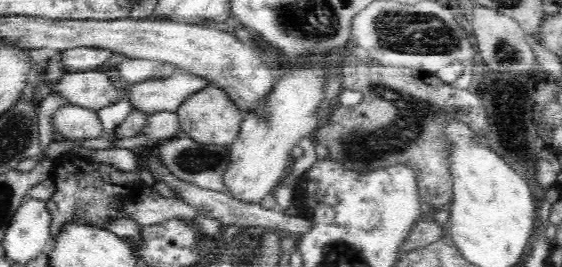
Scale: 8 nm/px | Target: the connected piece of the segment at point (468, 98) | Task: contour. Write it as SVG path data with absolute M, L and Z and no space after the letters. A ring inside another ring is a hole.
M355 54L344 59L343 62L337 63L341 64L339 77L342 90L359 92L363 99L356 106L340 105L332 113L329 113L328 122L324 122L324 126L320 126L320 130L314 132L313 139L318 144L324 144L329 150L327 156L339 163L339 166L346 168L347 171L365 174L392 167L396 162L403 164L403 166L410 166L411 171L415 173L415 180L418 182L419 200L434 206L434 208L440 208L442 204L448 206L448 202L451 202L451 186L453 185L449 165L451 144L445 138L443 128L448 119L454 118L474 128L478 138L488 139L489 116L487 116L483 100L477 94L470 92L469 89L462 90L453 84L443 83L432 72L421 72L408 67L392 67L379 64L378 60L375 59L369 59L368 62L365 62Z

